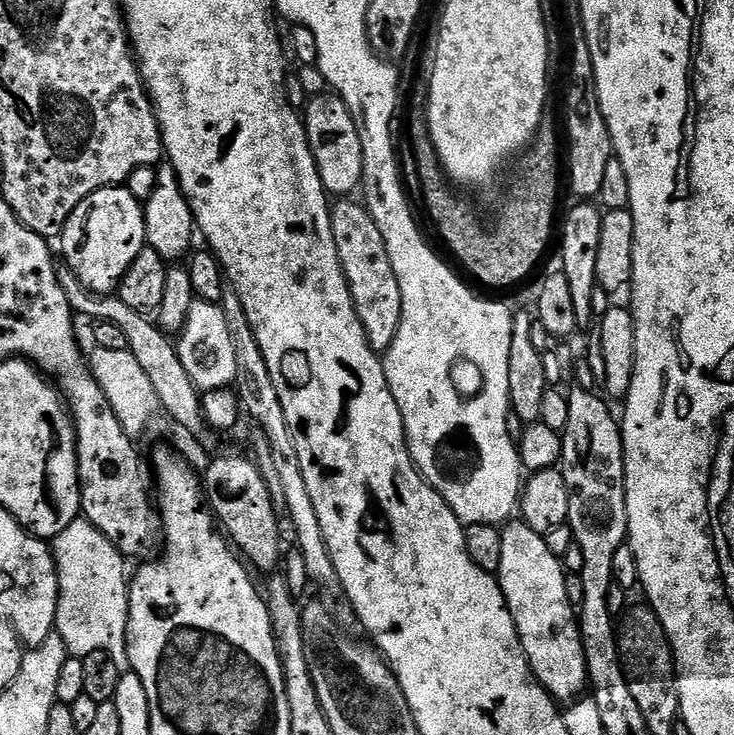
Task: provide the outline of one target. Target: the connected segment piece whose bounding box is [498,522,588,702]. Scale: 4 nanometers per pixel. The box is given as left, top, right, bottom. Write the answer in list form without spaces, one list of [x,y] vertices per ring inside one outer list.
[[[523,522],[511,524],[509,523],[502,531],[502,562],[498,579],[510,614],[516,623],[520,644],[524,648],[524,656],[529,666],[532,667],[532,675],[553,700],[575,701],[583,693],[580,691],[583,688],[585,691],[588,684],[588,668],[584,664],[584,647],[574,639],[574,633],[578,628],[578,616],[570,598],[566,598],[566,582],[564,581],[566,573],[561,557],[550,554],[550,546],[546,546],[543,535],[536,533],[528,524]]]

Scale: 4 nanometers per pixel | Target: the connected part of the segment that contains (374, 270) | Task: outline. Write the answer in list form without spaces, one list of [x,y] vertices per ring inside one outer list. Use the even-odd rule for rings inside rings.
[[[340,198],[331,205],[334,242],[344,277],[348,280],[348,290],[352,295],[356,313],[368,336],[368,343],[372,345],[377,354],[383,354],[394,342],[400,325],[402,290],[398,290],[398,278],[394,274],[394,266],[390,266],[390,254],[386,254],[386,242],[382,242],[382,234],[378,231],[374,218],[368,213],[363,203],[355,204],[354,201],[355,199],[352,198]]]

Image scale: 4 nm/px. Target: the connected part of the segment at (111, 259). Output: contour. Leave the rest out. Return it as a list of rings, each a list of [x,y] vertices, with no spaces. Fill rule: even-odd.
[[[131,187],[103,188],[90,198],[78,202],[74,214],[58,237],[64,251],[63,263],[92,292],[112,294],[120,287],[120,279],[130,270],[134,258],[147,245],[144,204],[131,192]]]

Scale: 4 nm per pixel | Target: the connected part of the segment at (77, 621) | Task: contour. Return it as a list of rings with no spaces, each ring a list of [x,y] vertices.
[[[78,518],[51,541],[52,557],[56,560],[58,602],[54,631],[62,638],[73,657],[83,658],[95,652],[105,652],[122,670],[128,668],[128,589],[129,577],[124,577],[125,557],[104,534],[88,520]]]

